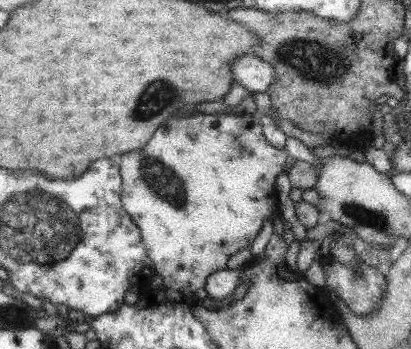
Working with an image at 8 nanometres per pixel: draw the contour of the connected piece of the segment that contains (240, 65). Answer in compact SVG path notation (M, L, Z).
M254 55L236 57L230 63L233 81L251 93L264 93L274 81L274 68Z

